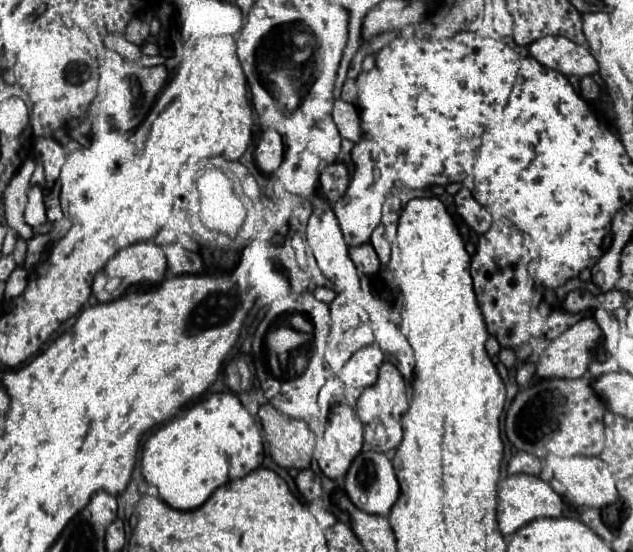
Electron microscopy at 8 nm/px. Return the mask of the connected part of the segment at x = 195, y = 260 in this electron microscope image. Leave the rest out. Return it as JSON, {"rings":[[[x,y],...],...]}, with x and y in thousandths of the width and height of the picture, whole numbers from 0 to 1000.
{"rings":[[[272,438],[256,449],[265,471],[265,496],[288,496],[288,493],[319,493],[322,478],[310,457],[288,449],[281,438]]]}

